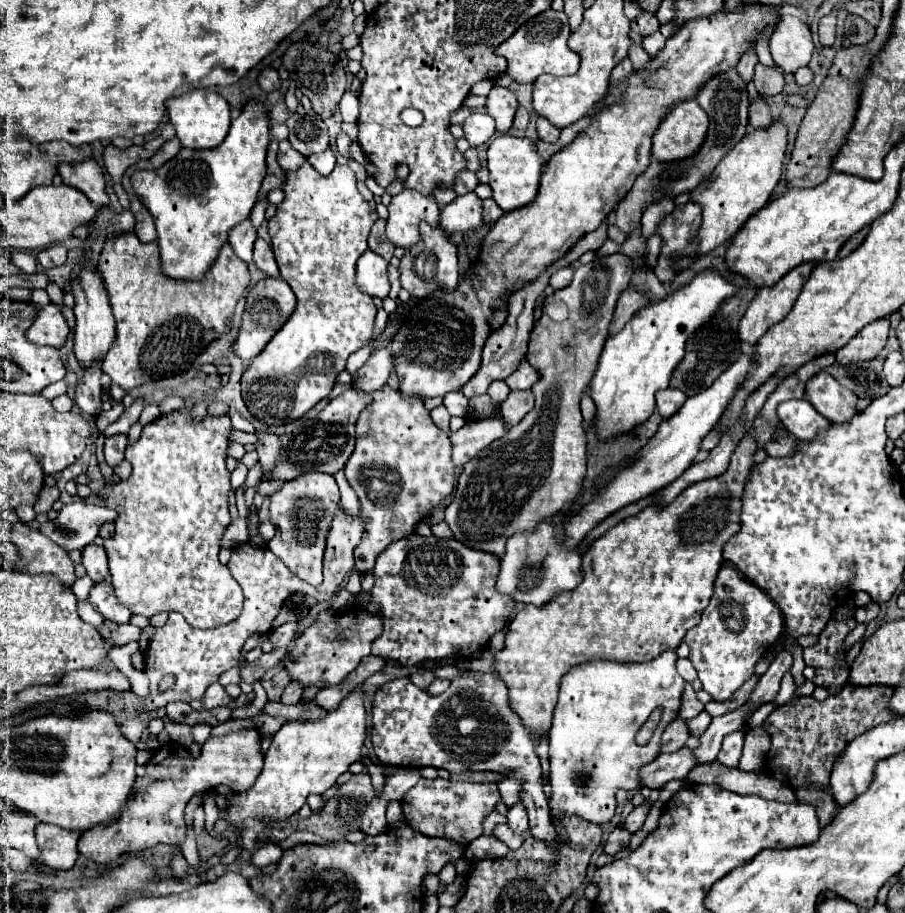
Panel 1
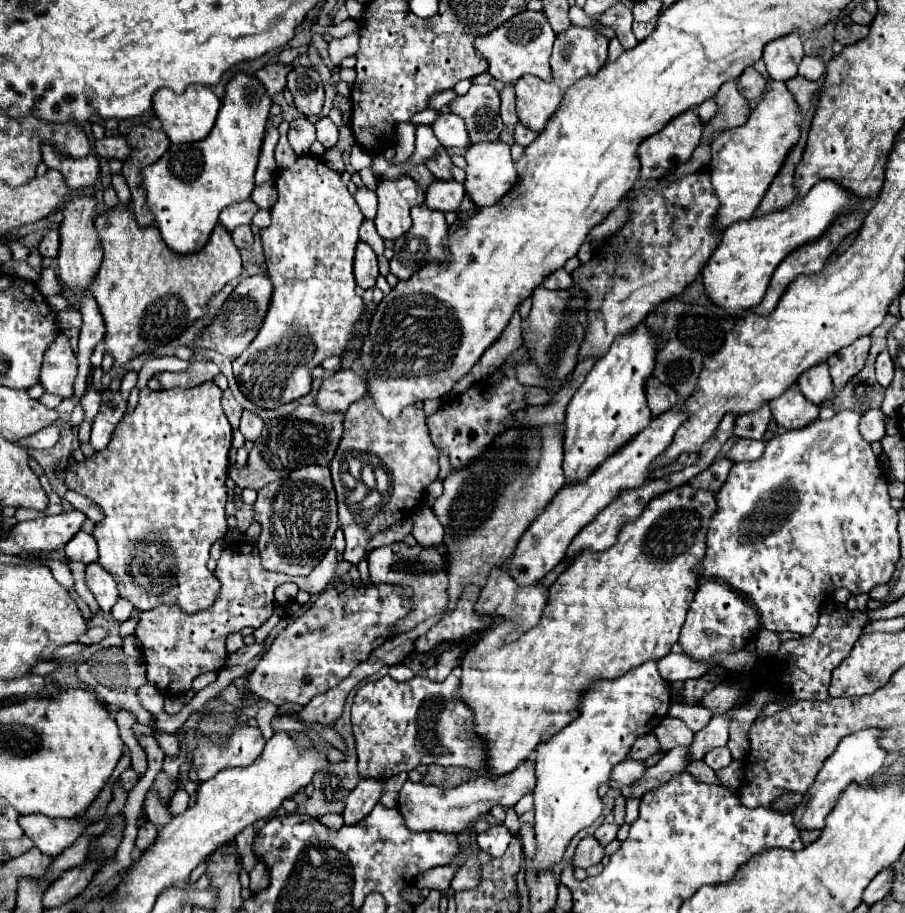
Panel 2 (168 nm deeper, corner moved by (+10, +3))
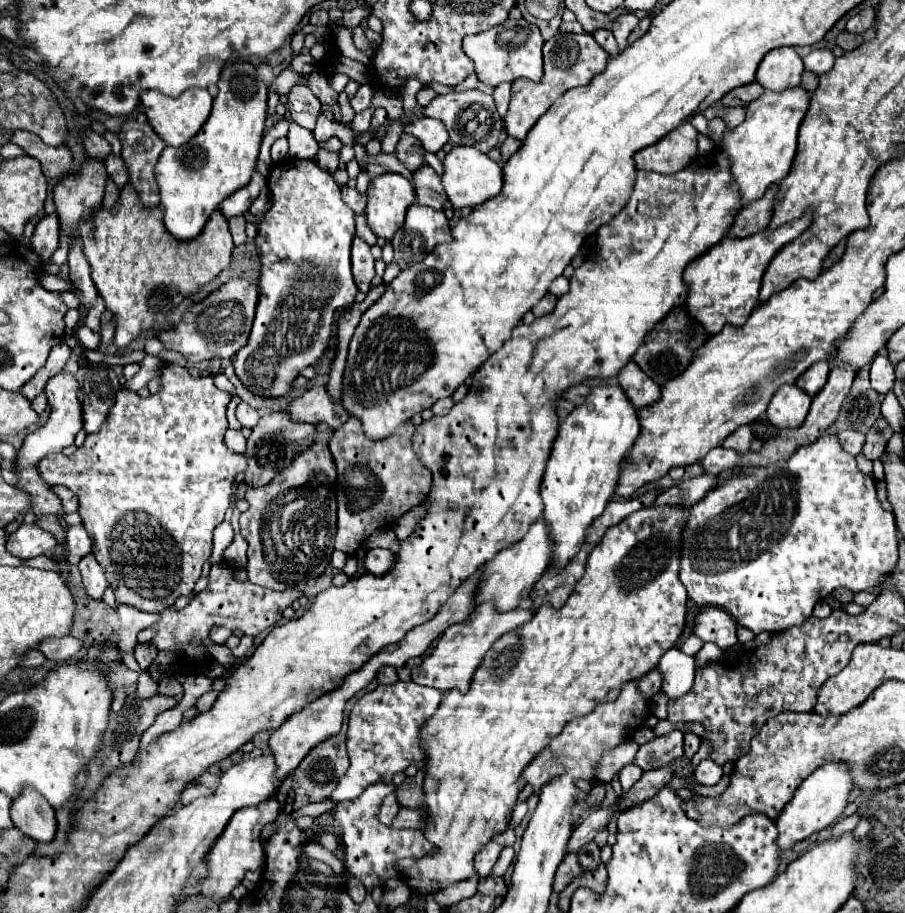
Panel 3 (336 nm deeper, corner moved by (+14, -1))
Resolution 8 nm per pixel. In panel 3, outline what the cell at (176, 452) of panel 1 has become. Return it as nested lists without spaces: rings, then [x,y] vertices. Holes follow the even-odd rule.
[[[166,363],[164,369],[162,369],[162,389],[156,395],[140,397],[136,391],[130,391],[130,389],[118,391],[116,403],[112,405],[112,411],[108,413],[108,419],[102,425],[102,429],[96,435],[88,435],[84,445],[74,455],[66,457],[62,453],[50,453],[38,463],[38,473],[42,475],[42,479],[46,483],[50,483],[50,485],[66,485],[80,499],[80,511],[78,513],[82,517],[84,529],[88,531],[88,535],[92,539],[92,553],[94,553],[98,565],[104,569],[106,579],[108,579],[110,587],[114,589],[114,595],[116,595],[118,603],[136,607],[140,611],[158,613],[164,607],[174,605],[178,597],[192,595],[194,585],[202,575],[202,565],[204,565],[204,561],[210,559],[210,553],[212,553],[212,531],[214,531],[214,527],[218,523],[224,521],[224,513],[230,507],[232,483],[234,483],[236,475],[246,469],[246,457],[232,453],[224,445],[224,433],[228,429],[228,421],[226,421],[228,403],[230,403],[230,393],[216,389],[214,379],[210,375],[194,379],[194,377],[190,377],[186,367],[180,367],[176,363]]]

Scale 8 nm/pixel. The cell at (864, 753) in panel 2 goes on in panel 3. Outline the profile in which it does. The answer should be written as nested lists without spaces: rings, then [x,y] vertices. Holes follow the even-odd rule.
[[[836,761],[836,763],[826,763],[820,769],[816,769],[808,779],[802,781],[792,801],[786,805],[786,809],[782,809],[780,817],[776,819],[776,827],[780,833],[778,835],[780,849],[790,849],[796,841],[808,839],[812,833],[818,833],[826,829],[828,825],[832,825],[846,809],[852,789],[854,789],[854,781],[852,781],[852,771],[848,763]]]

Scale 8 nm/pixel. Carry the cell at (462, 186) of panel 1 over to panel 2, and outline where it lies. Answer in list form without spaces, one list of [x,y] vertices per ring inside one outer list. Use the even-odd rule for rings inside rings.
[[[438,149],[424,165],[426,165],[426,167],[430,169],[430,173],[436,175],[438,179],[444,179],[444,181],[450,181],[450,179],[452,179],[452,175],[450,175],[450,165],[452,165],[452,161],[450,161],[446,149]]]

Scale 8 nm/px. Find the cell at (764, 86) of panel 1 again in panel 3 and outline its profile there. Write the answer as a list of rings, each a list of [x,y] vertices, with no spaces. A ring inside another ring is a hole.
[[[754,81],[750,85],[744,85],[744,87],[738,87],[738,89],[732,89],[730,93],[726,93],[722,103],[728,107],[746,107],[750,101],[754,101],[762,93],[764,93],[764,87]]]

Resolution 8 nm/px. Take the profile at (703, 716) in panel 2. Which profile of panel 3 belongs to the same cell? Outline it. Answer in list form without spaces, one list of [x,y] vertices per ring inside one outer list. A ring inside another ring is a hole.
[[[684,733],[684,755],[692,757],[700,747],[700,737],[694,733]]]

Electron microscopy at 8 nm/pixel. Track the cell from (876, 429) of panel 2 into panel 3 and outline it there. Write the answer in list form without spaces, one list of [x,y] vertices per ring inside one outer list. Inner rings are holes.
[[[854,429],[840,431],[838,437],[840,437],[840,443],[842,443],[844,451],[848,451],[848,453],[852,453],[852,455],[858,455],[858,453],[862,451],[862,447],[864,447],[864,439],[866,439],[864,433],[854,431]]]

